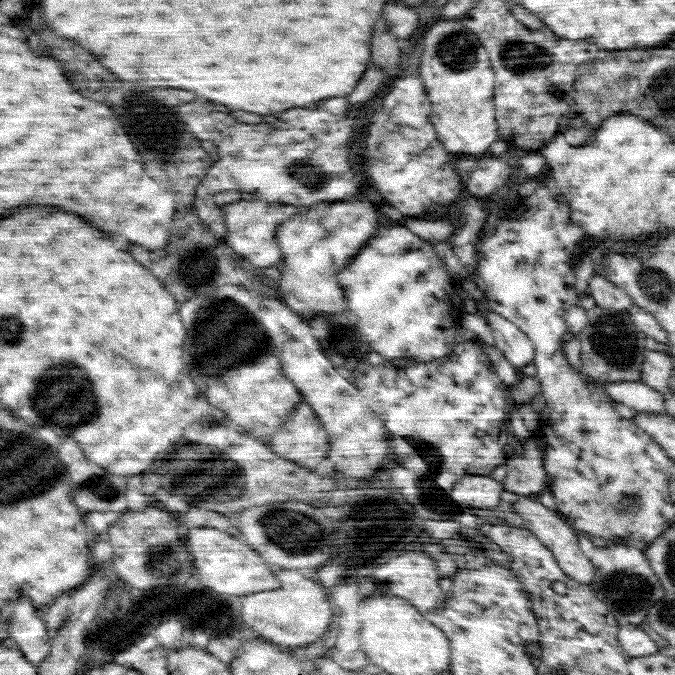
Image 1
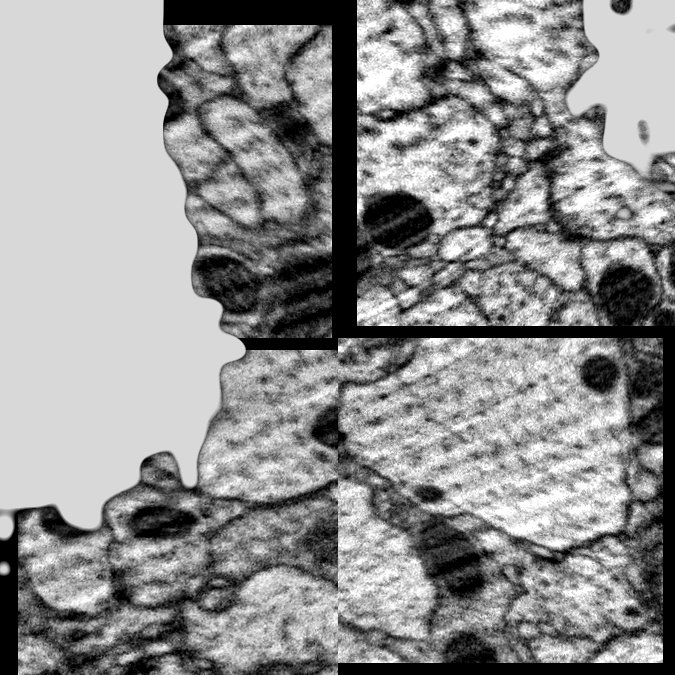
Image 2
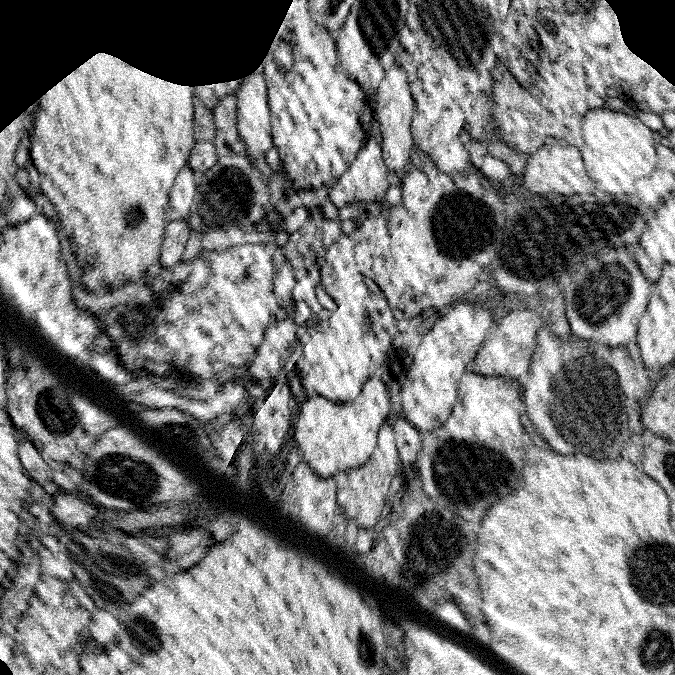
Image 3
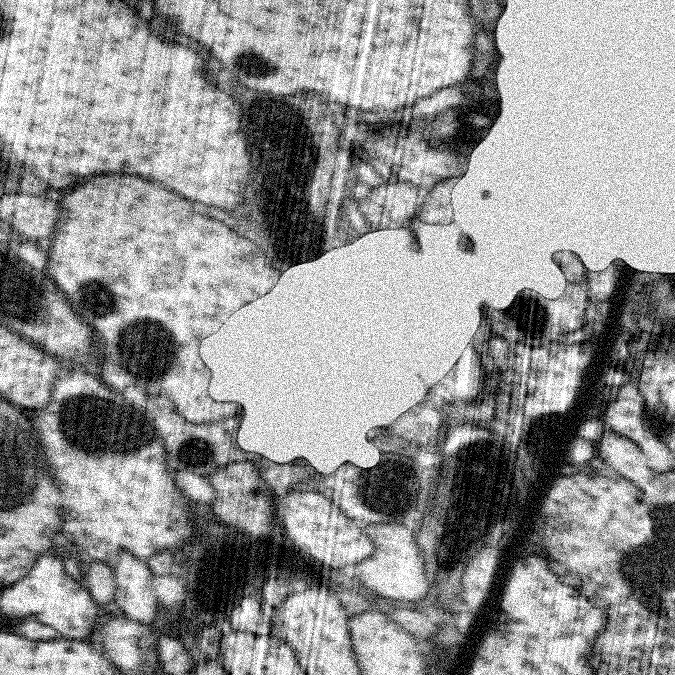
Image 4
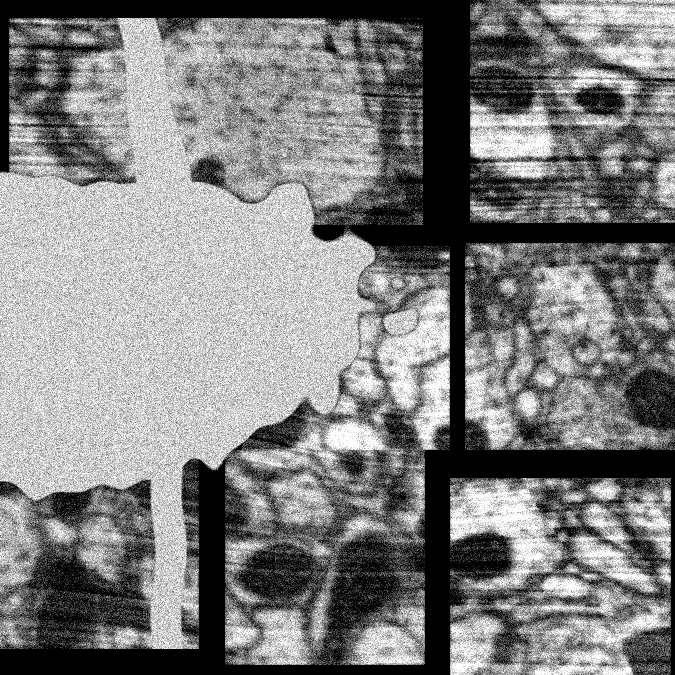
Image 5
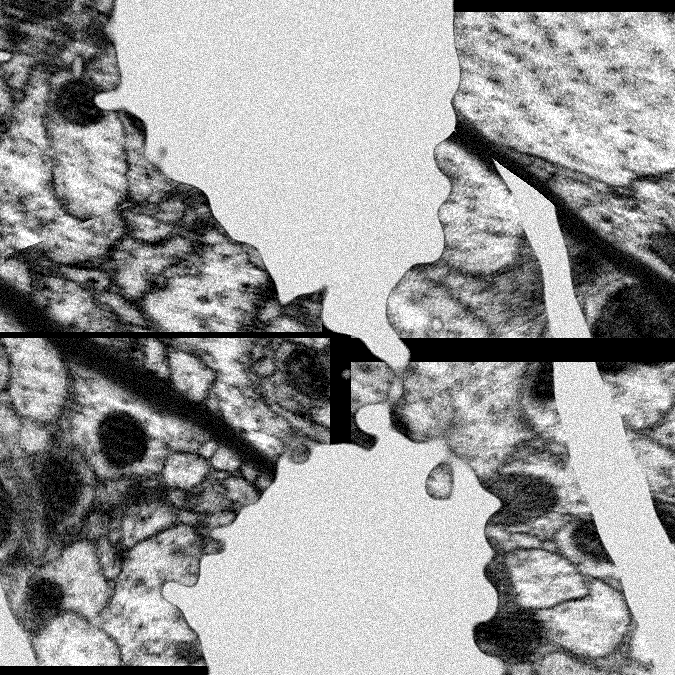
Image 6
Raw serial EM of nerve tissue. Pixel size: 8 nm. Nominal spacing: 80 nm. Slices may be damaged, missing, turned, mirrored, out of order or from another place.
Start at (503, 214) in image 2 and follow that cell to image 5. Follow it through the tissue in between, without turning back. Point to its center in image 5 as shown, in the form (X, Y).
(597, 517)

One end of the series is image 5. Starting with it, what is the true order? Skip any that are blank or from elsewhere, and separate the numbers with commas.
5, 4, 3, 2, 1, 6

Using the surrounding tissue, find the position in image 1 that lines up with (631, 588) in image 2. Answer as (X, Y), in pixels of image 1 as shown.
(344, 151)

